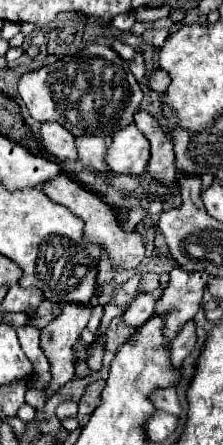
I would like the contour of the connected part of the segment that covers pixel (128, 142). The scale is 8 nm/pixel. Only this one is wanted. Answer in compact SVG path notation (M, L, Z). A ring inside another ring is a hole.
M136 124L118 130L112 136L112 144L106 152L106 162L116 174L142 174L146 172L148 158L148 138L144 138Z

